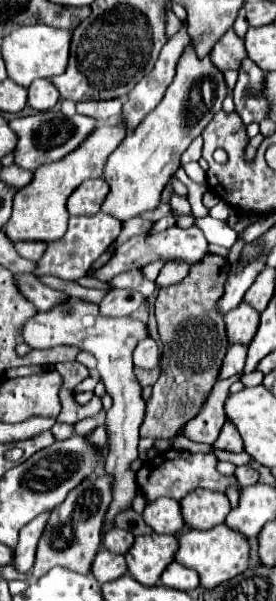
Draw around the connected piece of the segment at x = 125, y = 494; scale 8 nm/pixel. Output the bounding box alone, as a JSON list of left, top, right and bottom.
[23,301,149,533]

